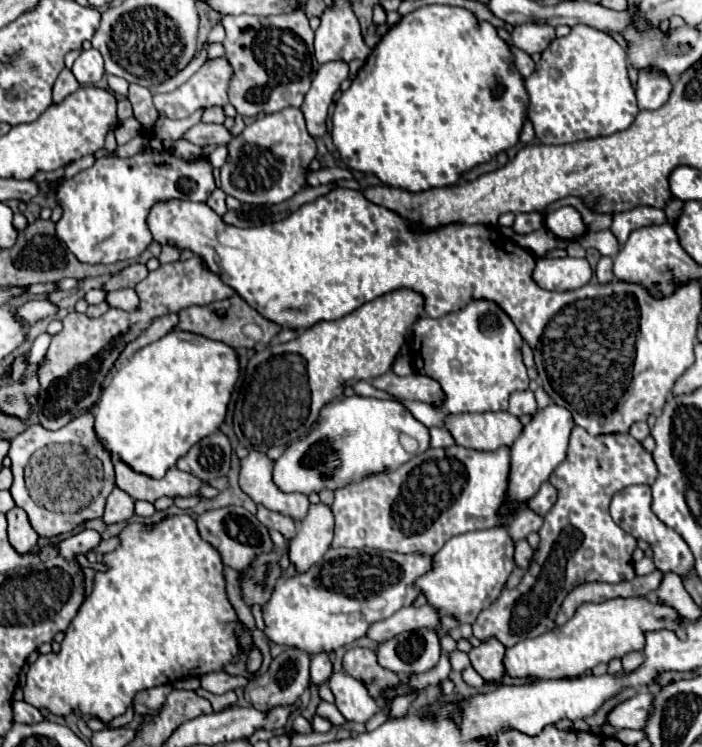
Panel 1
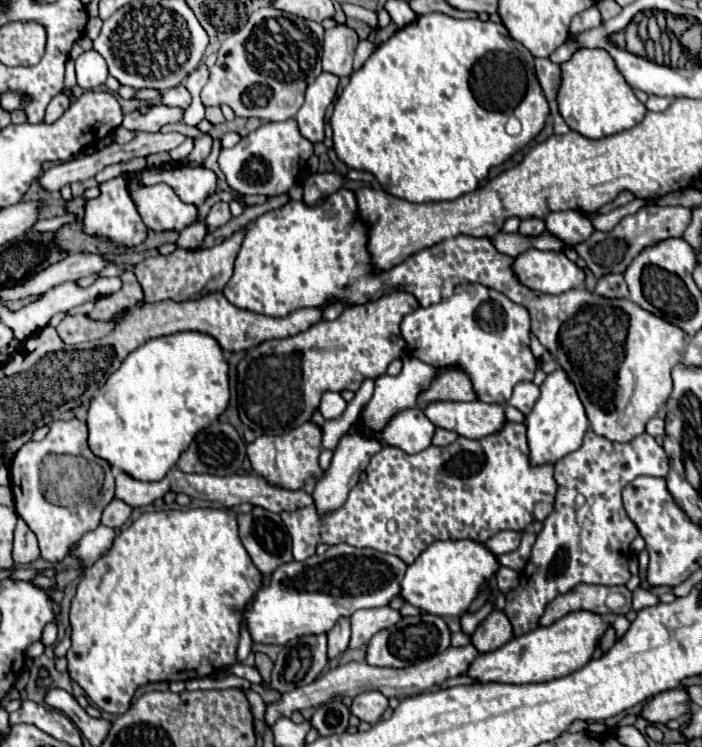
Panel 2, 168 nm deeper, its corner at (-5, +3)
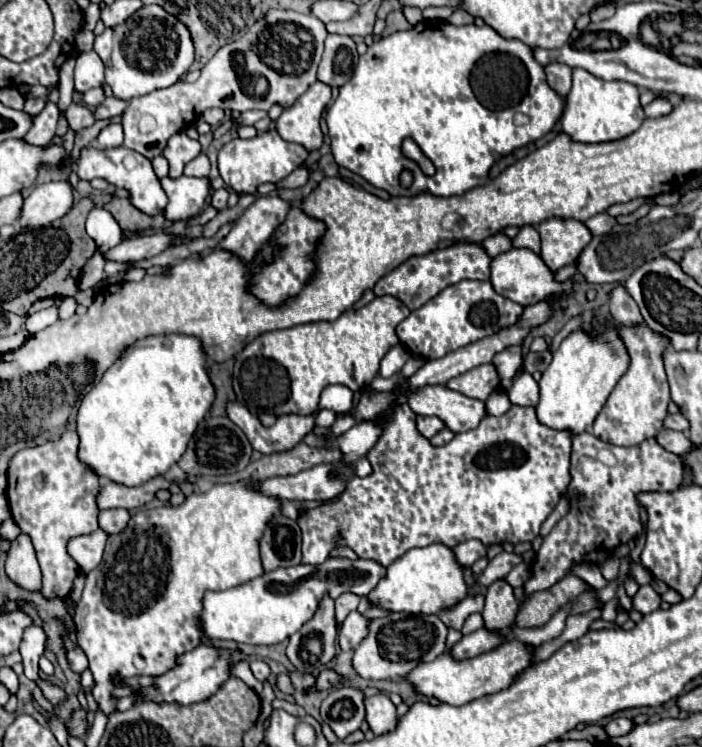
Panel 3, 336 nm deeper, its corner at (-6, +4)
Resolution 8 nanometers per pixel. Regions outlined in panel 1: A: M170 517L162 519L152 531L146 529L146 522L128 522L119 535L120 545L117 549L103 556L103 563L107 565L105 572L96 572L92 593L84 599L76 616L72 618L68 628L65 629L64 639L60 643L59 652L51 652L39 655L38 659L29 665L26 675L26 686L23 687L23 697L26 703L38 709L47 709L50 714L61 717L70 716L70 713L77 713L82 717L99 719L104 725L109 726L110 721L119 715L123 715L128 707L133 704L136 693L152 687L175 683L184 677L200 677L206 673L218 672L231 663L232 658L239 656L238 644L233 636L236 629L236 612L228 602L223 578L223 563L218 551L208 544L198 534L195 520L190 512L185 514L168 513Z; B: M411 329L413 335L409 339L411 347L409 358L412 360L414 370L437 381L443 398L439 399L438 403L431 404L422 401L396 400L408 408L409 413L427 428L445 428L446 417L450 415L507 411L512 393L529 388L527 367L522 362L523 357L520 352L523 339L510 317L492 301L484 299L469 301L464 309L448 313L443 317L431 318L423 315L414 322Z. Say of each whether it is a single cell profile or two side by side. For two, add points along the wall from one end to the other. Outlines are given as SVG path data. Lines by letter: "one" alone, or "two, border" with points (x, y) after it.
A: one
B: one

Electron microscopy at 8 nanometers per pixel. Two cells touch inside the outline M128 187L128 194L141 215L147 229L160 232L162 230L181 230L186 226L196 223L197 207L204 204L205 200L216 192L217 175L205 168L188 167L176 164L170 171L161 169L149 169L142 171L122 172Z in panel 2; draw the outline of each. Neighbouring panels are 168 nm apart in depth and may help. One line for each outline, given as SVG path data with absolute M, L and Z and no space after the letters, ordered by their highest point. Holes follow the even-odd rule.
M176 164L170 171L147 167L140 171L142 184L151 186L164 183L171 186L182 202L195 207L203 205L205 200L216 192L217 179L217 175L204 166L188 167Z
M140 171L122 172L122 176L147 229L156 232L176 230L181 233L186 226L196 223L197 207L182 202L171 186L164 183L151 186L142 184Z

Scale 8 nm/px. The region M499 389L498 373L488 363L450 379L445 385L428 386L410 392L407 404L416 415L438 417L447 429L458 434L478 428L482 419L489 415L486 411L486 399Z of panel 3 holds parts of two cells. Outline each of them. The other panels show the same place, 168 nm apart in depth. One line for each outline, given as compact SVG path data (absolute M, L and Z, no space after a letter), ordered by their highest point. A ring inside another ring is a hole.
M491 363L480 365L450 379L445 383L447 389L458 391L466 397L485 402L490 394L499 390L499 378L496 369Z
M445 385L410 392L407 404L416 415L438 417L455 434L477 429L489 415L485 402L447 389Z

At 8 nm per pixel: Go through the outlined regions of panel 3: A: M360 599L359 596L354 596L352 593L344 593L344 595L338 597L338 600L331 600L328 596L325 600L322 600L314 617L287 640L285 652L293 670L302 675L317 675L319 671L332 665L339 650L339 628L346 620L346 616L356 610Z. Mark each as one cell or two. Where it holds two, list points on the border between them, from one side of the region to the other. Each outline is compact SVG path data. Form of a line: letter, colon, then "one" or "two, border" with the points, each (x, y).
A: two, border (335, 600), (334, 620), (339, 627)

